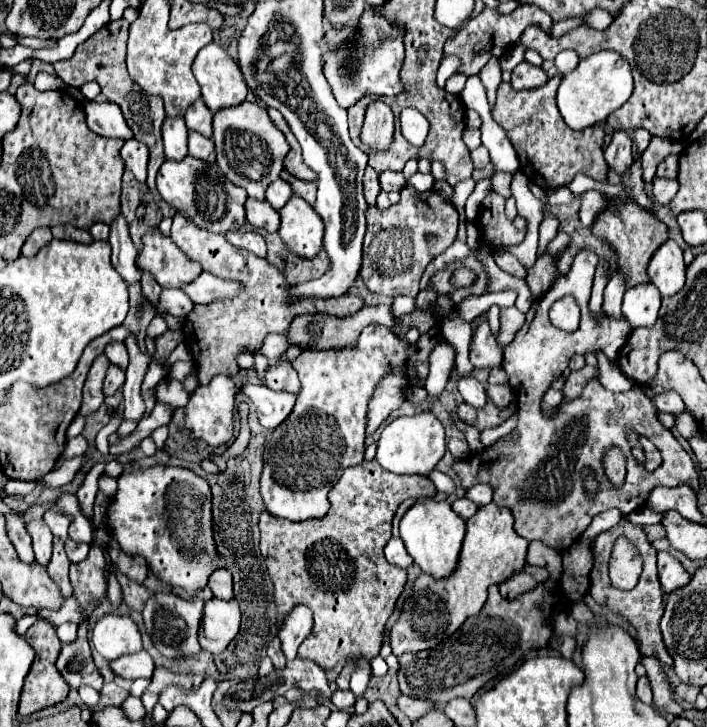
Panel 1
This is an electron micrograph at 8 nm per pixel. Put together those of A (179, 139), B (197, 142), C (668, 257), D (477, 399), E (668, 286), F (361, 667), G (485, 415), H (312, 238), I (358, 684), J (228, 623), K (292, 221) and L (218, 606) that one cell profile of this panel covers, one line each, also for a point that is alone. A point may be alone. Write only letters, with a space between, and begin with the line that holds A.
A
B
C E
D
F I
G
H K
J L

